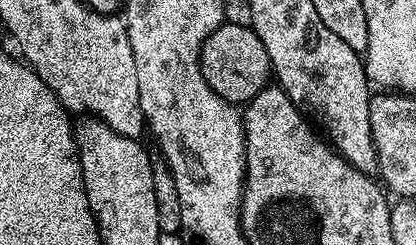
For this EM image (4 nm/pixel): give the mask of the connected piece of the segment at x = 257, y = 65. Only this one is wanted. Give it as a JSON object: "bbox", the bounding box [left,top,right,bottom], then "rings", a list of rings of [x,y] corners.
{"bbox":[201,20,271,104],"rings":[[[232,20],[226,21],[201,46],[201,75],[203,80],[223,100],[234,104],[250,102],[256,94],[270,85],[271,67],[267,48],[259,36],[248,25],[240,26]]]}

